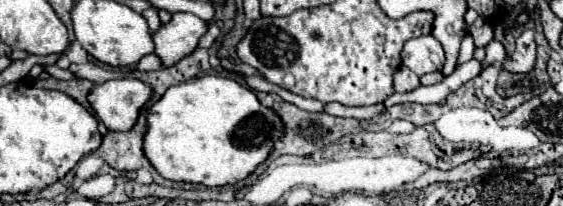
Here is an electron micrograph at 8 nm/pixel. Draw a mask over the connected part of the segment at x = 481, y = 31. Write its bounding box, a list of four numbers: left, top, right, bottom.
[473,18,493,48]

